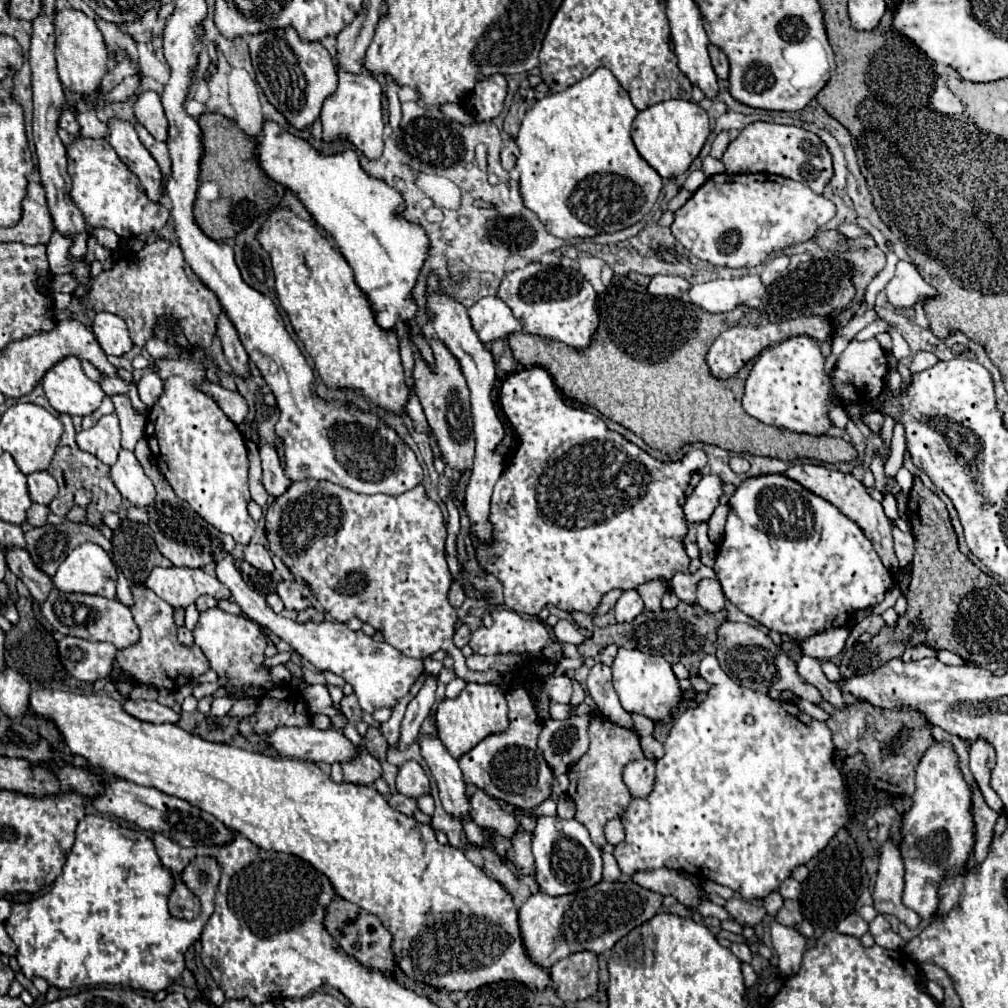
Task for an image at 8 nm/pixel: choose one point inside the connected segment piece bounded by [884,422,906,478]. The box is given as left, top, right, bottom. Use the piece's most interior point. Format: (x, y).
(898, 447)

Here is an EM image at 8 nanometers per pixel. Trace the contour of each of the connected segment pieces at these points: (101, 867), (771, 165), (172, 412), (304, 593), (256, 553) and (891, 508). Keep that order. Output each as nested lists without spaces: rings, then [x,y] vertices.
[[[84,816],[76,828],[76,842],[66,858],[64,872],[52,884],[52,890],[32,900],[30,904],[12,904],[12,914],[4,922],[8,936],[18,948],[16,960],[26,978],[42,976],[56,988],[124,984],[134,990],[156,994],[168,988],[184,970],[184,952],[200,938],[206,920],[214,912],[214,894],[220,882],[220,868],[212,856],[198,856],[190,860],[182,880],[188,888],[208,888],[200,892],[202,912],[196,920],[178,920],[168,912],[168,896],[174,886],[174,876],[162,868],[150,834],[142,830],[122,828],[118,822],[102,816]]]
[[[752,122],[738,134],[736,140],[730,142],[730,146],[722,156],[722,162],[728,174],[770,172],[770,174],[804,182],[818,194],[822,194],[824,186],[832,178],[832,156],[826,150],[824,142],[816,134],[798,126]]]
[[[188,352],[178,360],[160,360],[154,368],[164,378],[166,388],[148,414],[146,440],[160,472],[176,496],[188,502],[208,524],[230,534],[238,544],[248,544],[256,522],[246,510],[250,500],[248,450],[242,432],[208,394],[194,388],[194,384],[204,382],[206,374],[198,362],[190,360]]]
[[[278,582],[278,588],[276,588],[276,592],[278,592],[278,596],[282,598],[282,602],[284,602],[284,606],[286,606],[286,610],[296,610],[296,612],[300,612],[300,610],[306,610],[306,608],[310,608],[312,606],[312,592],[310,592],[310,588],[306,586],[306,584],[298,584],[298,582]]]
[[[250,544],[246,548],[246,552],[244,552],[244,560],[250,562],[258,570],[274,572],[274,564],[272,564],[272,558],[270,558],[270,552],[268,552],[268,548],[264,548],[260,544]]]
[[[886,492],[886,494],[884,494],[884,498],[882,498],[882,508],[884,508],[884,512],[886,512],[886,516],[888,516],[890,520],[894,520],[894,518],[898,516],[894,494],[890,494],[890,492]]]

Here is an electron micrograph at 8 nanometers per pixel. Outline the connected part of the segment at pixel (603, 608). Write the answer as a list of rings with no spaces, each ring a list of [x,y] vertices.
[[[610,590],[604,598],[602,598],[602,602],[600,602],[600,606],[596,608],[596,616],[598,614],[606,614],[614,604],[616,604],[616,600],[620,598],[620,594],[622,594],[624,590]]]

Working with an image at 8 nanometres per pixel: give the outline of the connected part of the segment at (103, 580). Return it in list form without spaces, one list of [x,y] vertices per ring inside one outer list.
[[[86,542],[72,550],[54,574],[54,586],[62,592],[98,594],[116,598],[116,566],[98,544]]]

